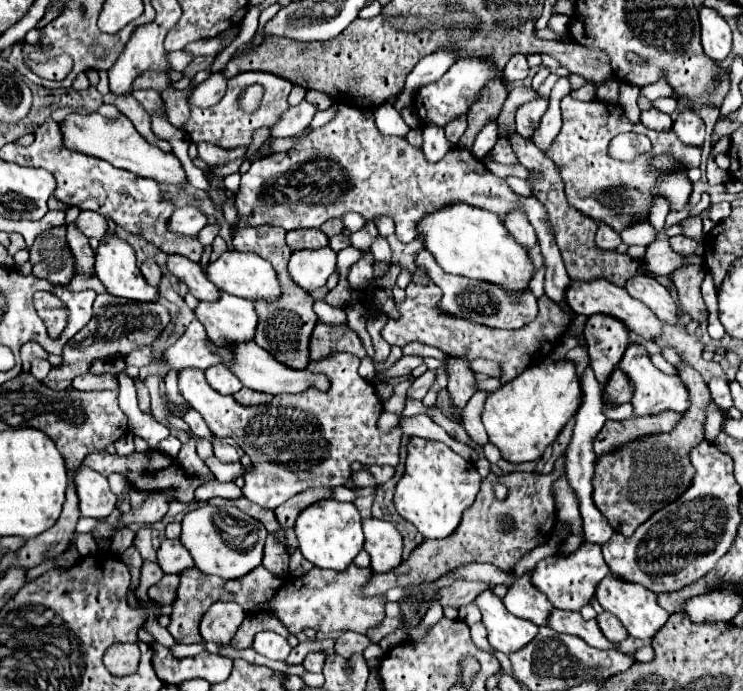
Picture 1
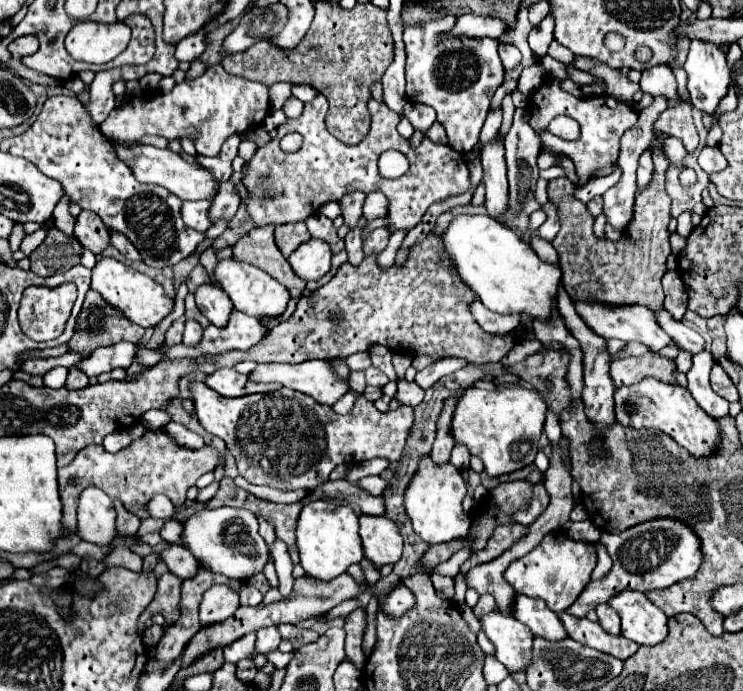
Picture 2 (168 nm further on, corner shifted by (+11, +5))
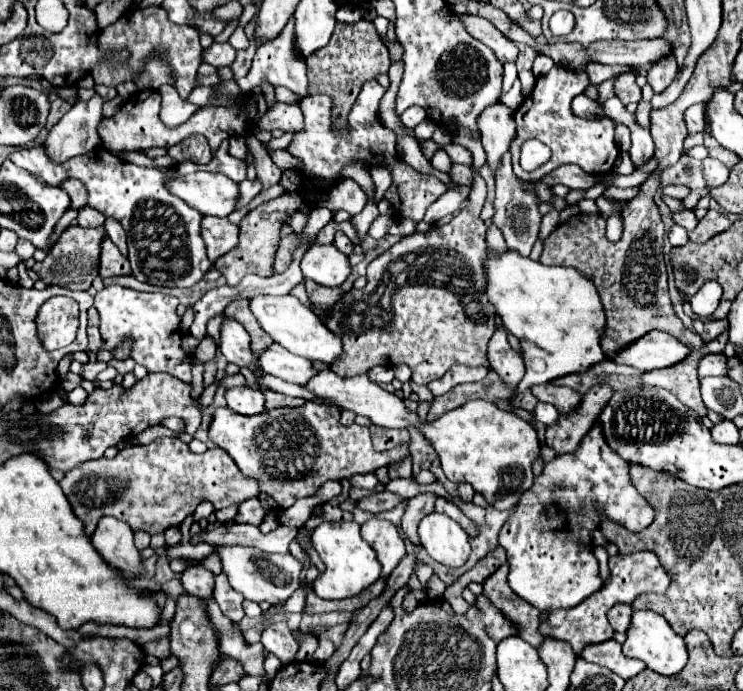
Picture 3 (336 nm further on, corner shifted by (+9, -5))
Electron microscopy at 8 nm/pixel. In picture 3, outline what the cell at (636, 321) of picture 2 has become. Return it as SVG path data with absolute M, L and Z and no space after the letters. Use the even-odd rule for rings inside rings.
M652 330L646 334L646 338L640 338L630 346L630 350L622 350L616 362L630 364L638 370L658 370L658 368L670 368L678 362L682 362L690 354L690 348L682 344L678 338Z

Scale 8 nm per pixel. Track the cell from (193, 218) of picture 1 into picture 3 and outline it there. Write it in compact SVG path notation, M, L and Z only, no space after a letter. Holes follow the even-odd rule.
M204 216L202 238L206 242L206 254L210 262L216 262L222 254L228 254L238 246L238 226L228 218Z

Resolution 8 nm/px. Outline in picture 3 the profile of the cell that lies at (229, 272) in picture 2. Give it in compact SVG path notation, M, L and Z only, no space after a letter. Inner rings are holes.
M286 294L286 296L262 296L262 298L252 298L250 300L250 310L258 318L260 326L272 336L272 340L280 346L284 346L288 352L308 358L312 362L324 362L332 366L336 360L342 358L342 340L332 334L322 320L308 308L304 306L298 298Z

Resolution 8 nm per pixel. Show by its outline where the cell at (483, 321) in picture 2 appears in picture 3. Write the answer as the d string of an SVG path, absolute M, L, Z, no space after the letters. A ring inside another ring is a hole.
M498 328L492 336L488 344L488 360L490 368L512 390L512 396L516 396L516 386L522 380L522 358L516 350L510 348L504 328Z

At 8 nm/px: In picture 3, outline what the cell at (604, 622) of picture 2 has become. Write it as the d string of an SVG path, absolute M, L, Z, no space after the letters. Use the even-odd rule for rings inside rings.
M616 604L608 612L608 620L616 632L626 632L630 626L630 618L632 618L632 606L630 604Z

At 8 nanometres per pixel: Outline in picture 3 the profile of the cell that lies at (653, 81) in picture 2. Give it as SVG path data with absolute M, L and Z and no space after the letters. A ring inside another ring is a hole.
M668 54L666 58L652 64L652 68L648 72L648 84L654 88L654 92L662 92L664 88L668 88L672 84L676 72L678 72L676 58L674 58L674 54Z

